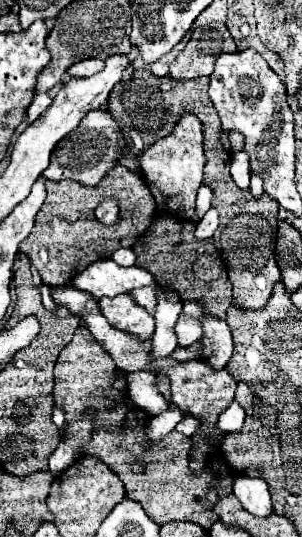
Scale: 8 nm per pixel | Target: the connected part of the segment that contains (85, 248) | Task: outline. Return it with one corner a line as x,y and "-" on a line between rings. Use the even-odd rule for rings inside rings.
122,165
112,167
108,171
108,175
94,187
86,187
82,183
76,183
76,181
46,181
46,189
48,189
48,197
46,197
42,209
36,215
36,225
34,225
32,233
28,235
26,241
20,243
20,251
28,255
28,259
38,269
38,273
42,277
42,283
50,285
50,287
66,285
74,275
84,271
90,263
94,263
98,259
112,257
112,253
116,249
120,249
120,247
128,247
130,249
136,243
136,239
148,231
150,223
156,217
156,201
154,201
154,197
150,193
148,185
144,183
144,179
138,173
132,173
126,167
122,167
-
106,197
116,197
120,201
120,221
116,225
110,225
110,227
102,225
94,217
94,209

